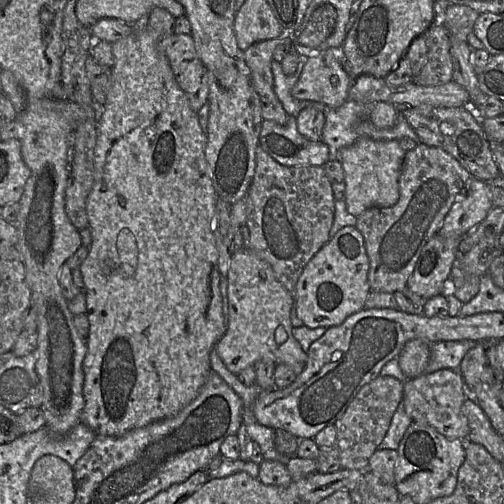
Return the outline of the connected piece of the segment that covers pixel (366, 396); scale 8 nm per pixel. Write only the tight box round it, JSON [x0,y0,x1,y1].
[334,374,404,470]

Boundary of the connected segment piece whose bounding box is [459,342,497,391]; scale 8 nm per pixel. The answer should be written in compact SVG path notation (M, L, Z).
M478 342L463 357L459 371L464 383L472 390L478 383L495 383L497 374L491 368L486 356L487 344Z

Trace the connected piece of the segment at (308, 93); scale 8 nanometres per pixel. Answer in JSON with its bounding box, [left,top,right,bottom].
[292,49,352,108]

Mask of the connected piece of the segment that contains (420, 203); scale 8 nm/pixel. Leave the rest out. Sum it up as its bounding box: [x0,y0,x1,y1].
[356,143,473,294]

